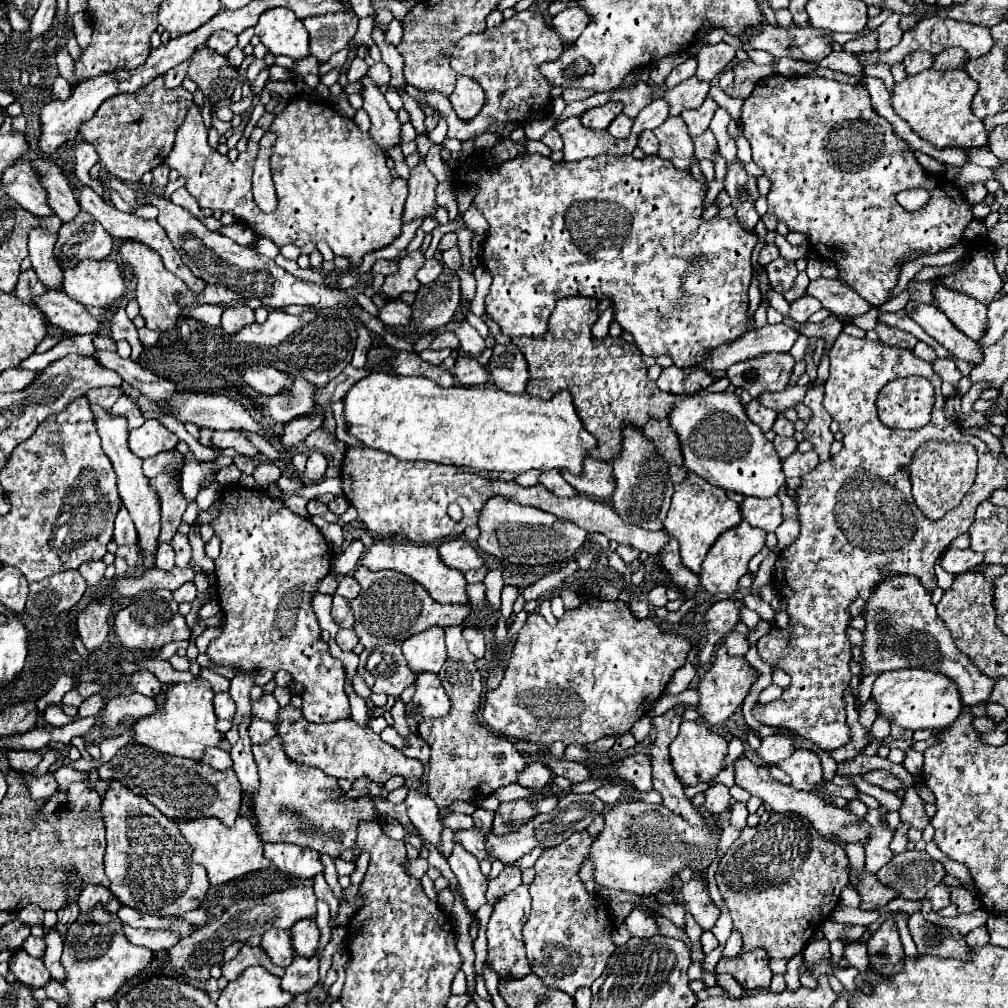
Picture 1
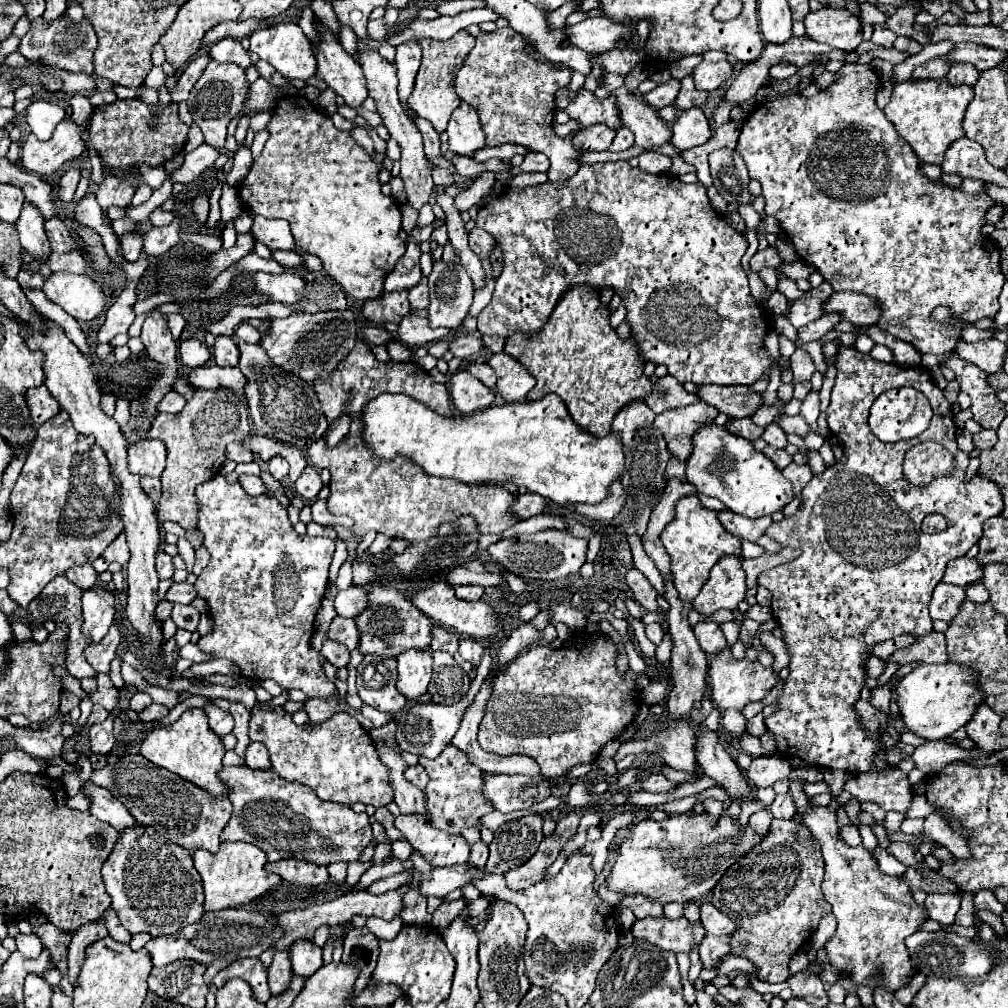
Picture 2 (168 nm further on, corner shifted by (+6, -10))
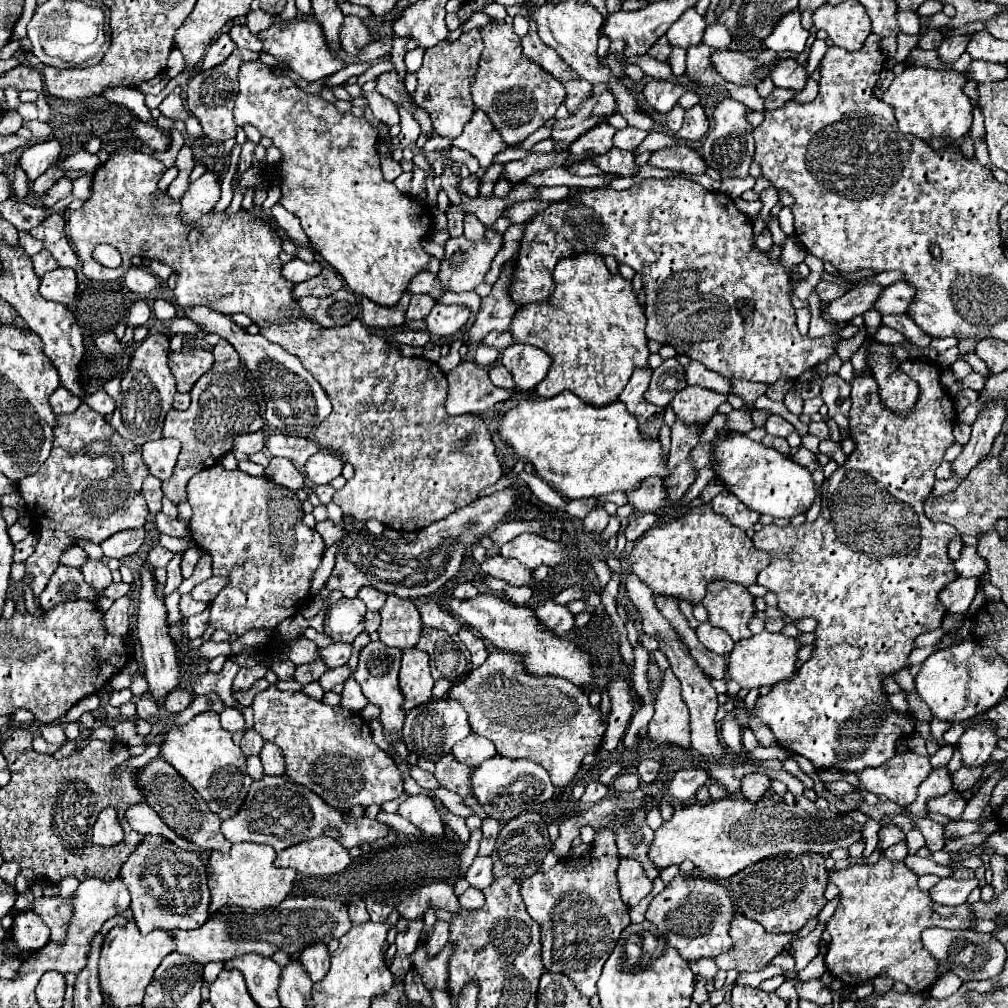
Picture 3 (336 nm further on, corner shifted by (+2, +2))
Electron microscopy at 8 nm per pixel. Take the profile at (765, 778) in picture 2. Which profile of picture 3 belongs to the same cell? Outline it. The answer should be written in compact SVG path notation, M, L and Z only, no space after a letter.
M747 774L741 780L741 794L749 802L759 802L771 790L771 780L763 774Z

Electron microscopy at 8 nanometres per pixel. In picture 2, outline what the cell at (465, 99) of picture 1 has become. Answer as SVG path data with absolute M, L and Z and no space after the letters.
M461 102L453 110L447 134L449 134L449 150L455 154L471 156L471 152L485 146L485 134L481 130L477 110L467 102Z

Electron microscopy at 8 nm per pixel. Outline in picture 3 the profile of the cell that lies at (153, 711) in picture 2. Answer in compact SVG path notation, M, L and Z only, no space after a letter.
M179 688L177 692L169 694L169 700L165 700L165 710L171 712L171 714L177 714L177 712L189 708L191 702L193 702L193 694L183 690L183 688Z

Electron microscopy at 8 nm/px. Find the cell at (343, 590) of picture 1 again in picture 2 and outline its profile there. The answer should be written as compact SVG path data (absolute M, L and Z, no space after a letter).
M357 586L339 590L339 594L335 596L335 608L339 616L353 618L357 616L357 612L361 612L361 608L365 608L365 604L367 604L367 592Z

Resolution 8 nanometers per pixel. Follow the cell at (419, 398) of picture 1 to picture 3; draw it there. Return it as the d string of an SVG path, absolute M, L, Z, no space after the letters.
M561 392L555 398L525 398L517 408L509 410L501 418L499 436L513 446L515 454L521 460L525 458L533 464L537 476L541 476L549 486L553 486L561 496L569 500L603 496L617 490L631 492L637 490L649 476L669 476L667 462L663 462L661 458L659 440L649 440L639 432L637 418L625 408L621 400L615 400L607 406L593 406L571 392Z

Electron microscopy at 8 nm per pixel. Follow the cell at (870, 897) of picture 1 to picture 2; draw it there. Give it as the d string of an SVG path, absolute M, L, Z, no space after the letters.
M801 778L791 780L789 794L795 802L797 814L803 818L803 824L809 828L813 838L821 842L825 858L823 894L825 900L829 900L833 906L833 914L837 918L837 930L825 944L827 960L865 986L873 986L869 976L883 966L885 986L887 990L895 992L915 974L915 964L909 960L909 952L903 940L917 932L919 924L927 918L927 912L923 906L915 904L909 886L901 878L879 872L877 862L869 850L863 846L851 848L845 844L845 840L839 836L837 814L829 806L811 804L811 798L803 790L805 784L807 782Z

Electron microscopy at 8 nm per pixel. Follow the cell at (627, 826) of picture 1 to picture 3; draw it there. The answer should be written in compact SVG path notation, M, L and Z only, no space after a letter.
M769 796L757 804L737 798L723 798L709 804L693 804L675 810L669 822L655 832L649 858L659 870L691 860L703 876L725 880L765 858L779 854L823 854L835 848L849 848L863 840L863 824L829 806L827 810L805 812L797 804L789 806L779 796Z

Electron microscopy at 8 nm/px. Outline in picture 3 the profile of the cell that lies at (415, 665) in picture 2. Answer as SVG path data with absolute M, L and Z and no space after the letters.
M417 648L403 650L401 672L399 672L399 688L405 698L403 710L409 712L411 708L425 704L431 698L433 678L429 670L429 656Z

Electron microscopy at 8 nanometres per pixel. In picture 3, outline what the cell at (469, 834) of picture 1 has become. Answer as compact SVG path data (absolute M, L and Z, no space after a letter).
M417 794L417 796L409 796L397 810L397 814L401 814L405 820L409 820L413 826L417 826L419 830L423 830L425 834L431 836L441 836L445 832L443 822L437 814L437 808L433 804L433 800L425 794Z

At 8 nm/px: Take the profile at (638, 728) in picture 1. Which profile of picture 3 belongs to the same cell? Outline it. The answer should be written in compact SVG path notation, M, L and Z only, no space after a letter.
M615 762L615 764L611 764L611 766L609 766L601 776L599 776L599 782L601 782L601 784L605 784L605 786L613 786L613 782L615 782L615 778L619 776L619 772L621 772L621 770L623 770L623 766L621 766L621 764L617 764L617 762Z

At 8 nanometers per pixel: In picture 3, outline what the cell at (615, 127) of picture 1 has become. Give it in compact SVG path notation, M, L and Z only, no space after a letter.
M625 128L625 130L619 130L617 134L615 134L615 148L619 148L619 150L627 150L627 152L635 152L637 150L637 146L645 140L645 136L647 136L649 132L647 130L637 130L637 128Z

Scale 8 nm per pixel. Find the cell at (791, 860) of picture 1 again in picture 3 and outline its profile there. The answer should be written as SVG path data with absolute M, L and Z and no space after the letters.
M817 854L797 858L773 856L733 876L729 886L739 912L749 920L759 922L771 934L801 930L807 920L815 918L827 904L823 896L827 886L827 868L823 856Z

